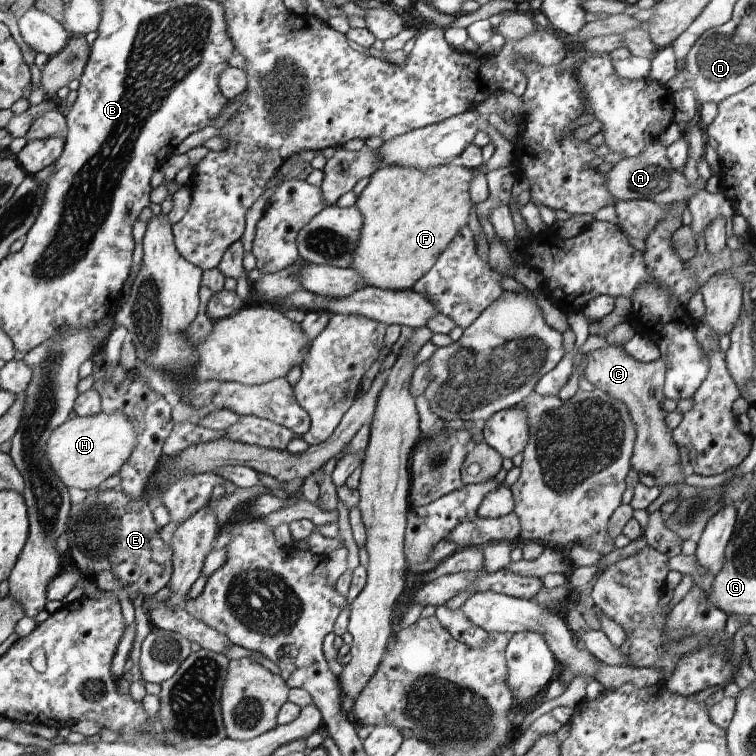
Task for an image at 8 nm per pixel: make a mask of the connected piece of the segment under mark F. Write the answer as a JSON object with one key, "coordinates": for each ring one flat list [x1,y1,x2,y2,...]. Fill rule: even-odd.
{"coordinates":[[480,116,478,129,488,134,495,148,491,158,478,168,464,168,454,162,424,169,388,164,378,167,369,177,355,202,365,218,365,228,351,267,364,276,366,287,410,290,435,267,449,244,464,229,464,224,468,224,472,208,468,184,474,176,511,165,516,154,515,144,490,125,485,116]]}

